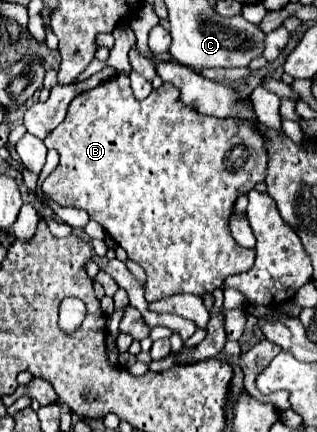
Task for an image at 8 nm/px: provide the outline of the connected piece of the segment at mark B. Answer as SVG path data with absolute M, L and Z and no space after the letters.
M115 74L113 78L105 80L103 84L99 84L93 90L83 92L81 96L77 96L69 110L65 120L43 140L45 146L55 148L59 152L59 164L57 168L41 182L41 188L45 188L45 192L59 204L59 206L67 206L67 208L79 208L85 210L89 214L91 220L99 222L105 232L127 252L127 256L131 260L135 260L147 274L147 282L145 282L145 300L147 302L155 302L161 298L169 298L175 294L195 294L195 296L205 296L211 294L213 290L221 288L223 290L223 282L225 278L239 274L239 272L247 272L253 266L255 260L255 250L253 248L241 248L235 238L229 232L229 216L231 216L231 208L235 204L235 200L239 198L239 194L247 194L249 190L255 188L255 184L265 180L265 168L267 168L267 152L265 152L265 144L261 134L253 128L253 124L249 122L241 122L241 120L217 120L213 116L205 116L201 112L195 112L195 108L189 108L185 104L181 104L179 98L179 90L173 84L163 84L159 90L153 90L145 100L137 100L131 92L129 86L129 78L125 74Z

